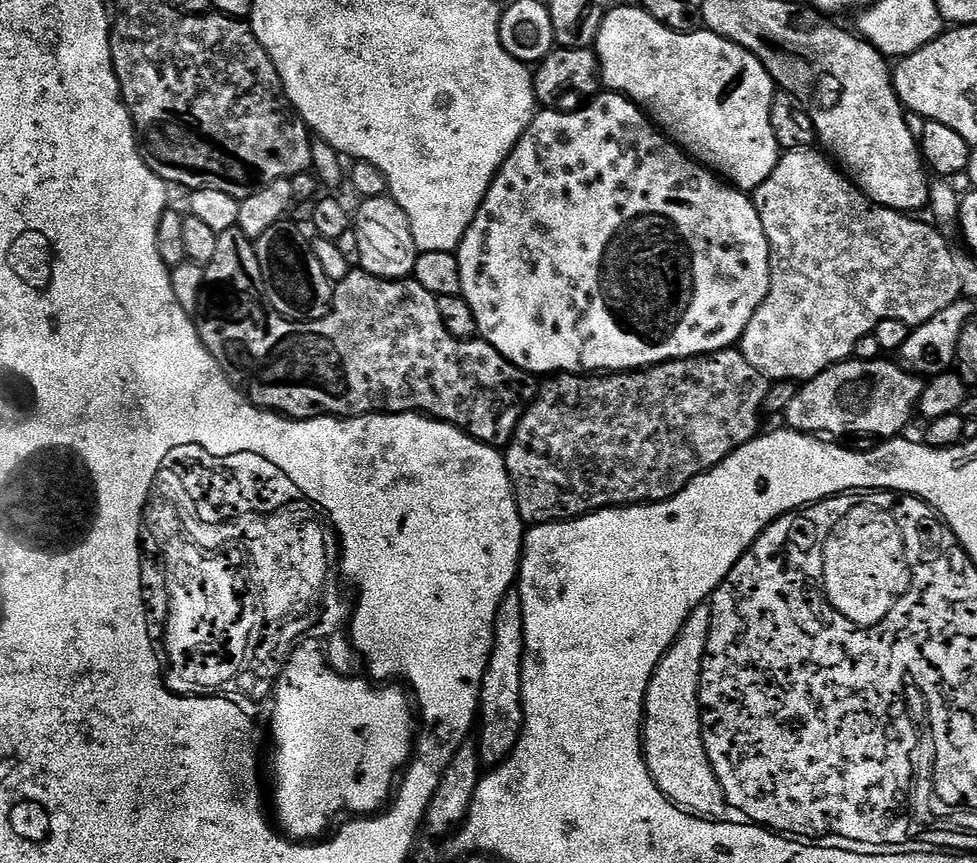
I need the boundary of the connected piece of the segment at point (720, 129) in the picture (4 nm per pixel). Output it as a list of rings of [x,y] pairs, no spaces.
[[[612,6],[609,7],[607,14],[604,16],[602,26],[598,30],[598,38],[594,45],[594,51],[600,60],[600,79],[603,87],[610,92],[619,92],[620,95],[633,100],[635,104],[639,104],[645,113],[669,137],[674,138],[675,143],[679,144],[693,160],[700,161],[701,164],[715,172],[717,176],[741,190],[754,190],[758,186],[762,186],[762,182],[766,182],[766,178],[770,178],[774,166],[780,161],[782,155],[781,146],[774,134],[774,126],[770,122],[772,99],[776,97],[778,88],[777,85],[772,83],[772,76],[766,70],[764,63],[754,54],[750,54],[750,50],[746,50],[742,46],[738,46],[734,42],[730,42],[726,38],[722,38],[718,34],[707,30],[699,32],[675,32],[666,26],[662,26],[662,22],[654,22],[654,18],[650,18],[650,14],[646,14],[644,9],[639,6],[633,6],[633,8],[616,8],[616,6]]]

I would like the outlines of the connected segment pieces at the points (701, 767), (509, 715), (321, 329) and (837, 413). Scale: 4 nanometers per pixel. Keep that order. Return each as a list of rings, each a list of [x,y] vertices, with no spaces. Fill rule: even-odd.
[[[705,602],[698,605],[690,614],[688,621],[682,626],[672,648],[661,658],[660,665],[656,667],[656,672],[652,675],[648,692],[644,695],[644,727],[642,729],[644,761],[654,782],[662,790],[662,794],[667,796],[677,809],[687,810],[689,813],[696,813],[699,816],[710,815],[719,820],[740,820],[746,824],[749,823],[749,816],[742,814],[742,810],[728,805],[728,799],[724,797],[724,791],[714,774],[704,745],[704,722],[700,707],[700,675],[704,658],[708,655],[711,625],[711,603]]]
[[[513,590],[501,597],[498,614],[495,615],[492,650],[488,656],[487,669],[483,674],[480,688],[480,711],[478,713],[478,732],[480,728],[480,759],[483,765],[495,767],[512,753],[524,727],[524,707],[521,702],[522,680],[525,652],[525,622],[519,591]]]
[[[231,228],[218,235],[218,247],[216,247],[214,258],[203,265],[204,278],[209,285],[225,284],[236,297],[232,304],[236,308],[227,308],[224,304],[216,304],[213,308],[205,307],[199,313],[196,320],[196,328],[200,331],[202,342],[210,350],[210,354],[222,366],[222,370],[233,384],[239,386],[250,397],[253,404],[259,404],[261,408],[267,408],[273,412],[278,412],[282,416],[293,420],[310,420],[313,415],[317,416],[338,416],[347,418],[349,416],[367,416],[369,414],[395,414],[397,412],[415,412],[417,414],[427,414],[433,420],[443,420],[445,424],[453,424],[455,428],[463,428],[469,436],[476,440],[481,440],[484,444],[490,444],[497,450],[507,449],[516,433],[518,422],[522,418],[524,409],[530,403],[530,392],[528,396],[528,384],[522,378],[519,368],[513,366],[494,346],[490,346],[485,340],[479,338],[469,338],[460,340],[442,322],[442,314],[438,314],[438,297],[430,294],[426,286],[422,286],[414,278],[407,280],[387,280],[378,278],[374,274],[363,270],[349,270],[346,278],[335,281],[332,294],[332,310],[317,320],[287,320],[282,314],[278,314],[264,299],[264,283],[262,282],[262,270],[258,266],[258,254],[256,245],[246,234],[242,234],[240,228]]]
[[[849,358],[807,381],[797,389],[794,402],[782,414],[783,419],[788,419],[787,427],[794,432],[827,434],[832,438],[852,436],[855,432],[884,436],[880,438],[899,437],[912,415],[917,415],[926,384],[915,372],[888,360],[891,359]]]

